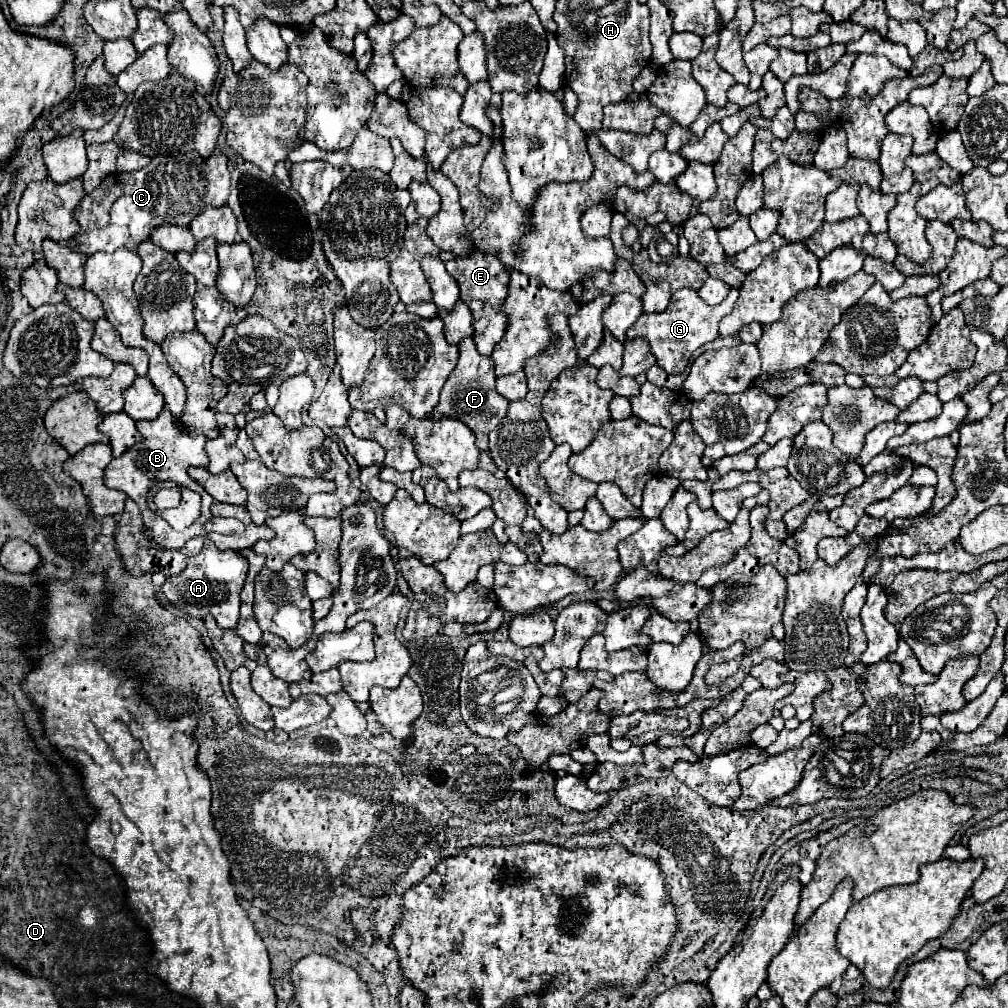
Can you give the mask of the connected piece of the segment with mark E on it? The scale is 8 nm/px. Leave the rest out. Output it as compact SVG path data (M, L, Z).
M474 249L470 257L454 257L446 263L446 271L458 281L460 287L460 299L470 307L474 317L474 343L480 353L490 355L496 343L504 337L504 331L508 327L508 319L502 313L502 303L508 295L508 281L510 273L508 267L504 267L498 257L492 257L488 253L480 253Z

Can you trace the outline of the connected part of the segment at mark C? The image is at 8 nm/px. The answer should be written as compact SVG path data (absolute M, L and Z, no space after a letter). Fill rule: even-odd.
M196 151L176 153L176 155L158 155L140 171L108 175L88 197L84 197L80 201L80 205L76 207L76 219L80 223L80 233L68 241L68 247L84 253L86 257L90 257L96 251L112 253L120 247L136 251L136 247L142 241L150 239L150 231L156 225L164 225L164 223L190 225L190 221L196 215L200 215L204 207L226 205L228 193L230 193L230 171L228 171L228 157L224 153L214 151L208 159L198 157Z

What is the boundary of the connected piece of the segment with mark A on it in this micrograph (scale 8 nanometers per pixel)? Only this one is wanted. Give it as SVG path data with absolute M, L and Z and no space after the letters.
M206 541L200 557L192 557L186 569L180 575L166 577L162 585L162 593L174 605L184 609L190 617L206 617L214 615L218 627L234 629L238 623L240 609L240 589L244 585L248 571L248 561L238 551L220 551L214 543Z

